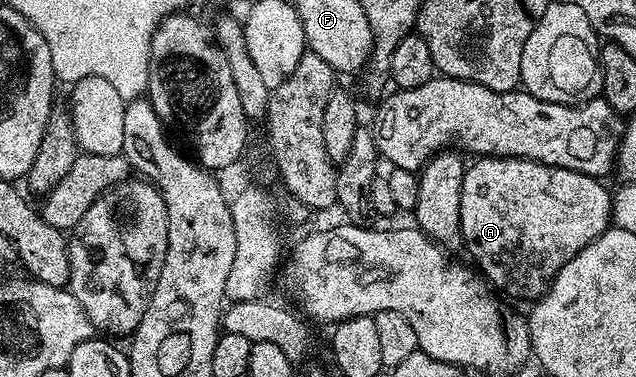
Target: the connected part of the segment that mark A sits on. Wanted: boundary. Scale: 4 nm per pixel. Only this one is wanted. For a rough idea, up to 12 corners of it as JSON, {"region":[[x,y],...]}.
{"region":[[478,158],[460,190],[477,271],[518,300],[611,227],[576,170]]}

